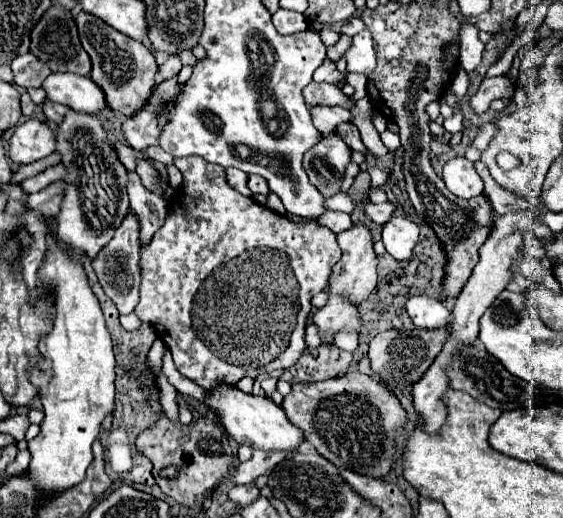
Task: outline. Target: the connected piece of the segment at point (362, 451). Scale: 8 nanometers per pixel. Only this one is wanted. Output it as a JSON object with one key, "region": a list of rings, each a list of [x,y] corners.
{"region":[[[357,371],[319,383],[293,383],[293,389],[283,397],[281,407],[289,421],[303,429],[305,439],[319,455],[339,469],[349,469],[377,479],[389,473],[397,429],[407,425],[407,413],[397,397],[379,381]]]}

